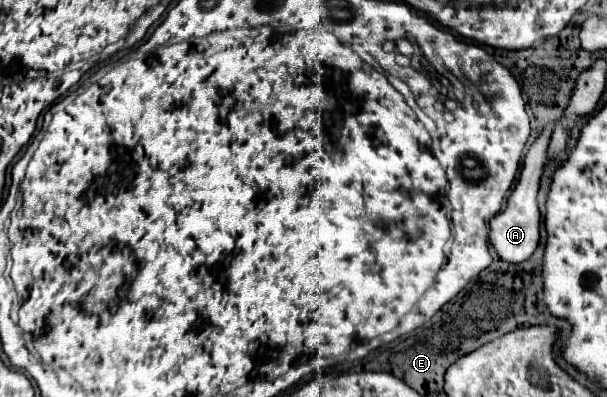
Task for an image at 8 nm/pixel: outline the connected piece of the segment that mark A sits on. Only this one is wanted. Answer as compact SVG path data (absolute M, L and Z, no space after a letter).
M548 123L542 133L534 139L532 147L526 153L524 159L524 169L522 175L516 183L516 187L512 189L508 201L506 201L506 209L502 213L498 213L492 221L490 221L490 243L496 249L496 253L512 265L518 265L522 261L526 261L538 247L538 239L540 239L540 211L538 211L538 203L536 203L536 193L540 187L540 177L546 165L546 151L550 145L550 137L552 137L552 129L554 125Z

